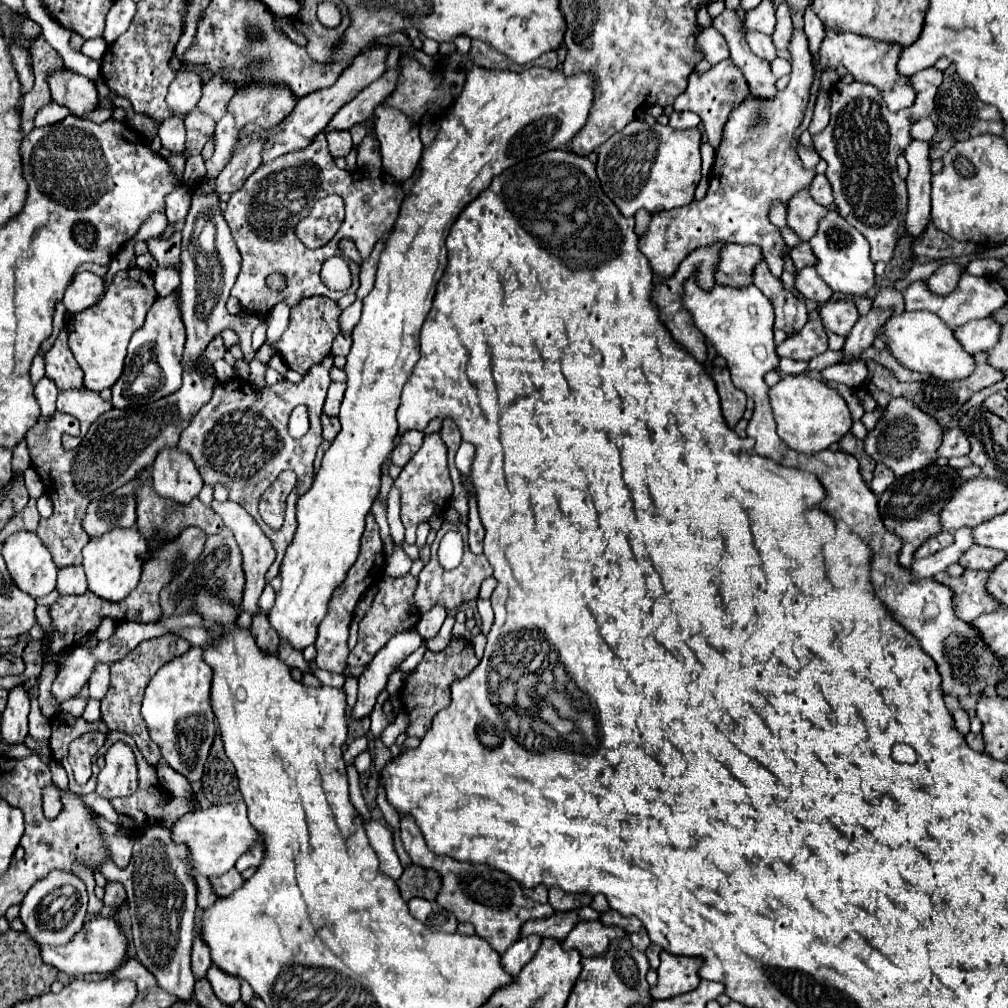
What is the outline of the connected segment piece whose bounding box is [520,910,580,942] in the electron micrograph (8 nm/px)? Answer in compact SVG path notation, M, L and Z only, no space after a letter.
M578 910L572 912L554 912L550 918L544 920L530 920L520 928L520 938L536 934L540 938L554 938L554 940L564 940L568 932L580 922Z

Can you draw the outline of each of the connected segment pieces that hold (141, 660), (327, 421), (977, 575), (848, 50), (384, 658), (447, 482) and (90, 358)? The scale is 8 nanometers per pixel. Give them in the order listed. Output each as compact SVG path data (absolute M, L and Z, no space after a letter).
M160 636L156 640L142 642L126 658L112 664L110 690L108 690L108 696L104 696L104 700L102 700L102 720L106 722L108 730L118 730L118 732L130 734L136 740L136 746L142 752L142 756L146 758L146 762L152 764L152 766L160 760L160 750L150 740L146 724L140 716L140 704L142 704L144 688L146 688L148 680L158 672L158 668L162 668L166 662L182 656L188 650L190 650L190 644L186 640L180 640L178 636Z
M322 416L322 438L332 442L338 432L340 432L340 422L338 422L338 418Z
M966 570L958 578L952 578L948 572L938 572L932 578L954 592L956 616L964 622L972 622L976 616L1000 608L996 600L992 600L988 592L984 592L984 580L988 578L988 572Z
M826 28L826 38L820 46L820 56L822 56L822 66L846 66L846 70L854 76L856 82L864 82L864 84L872 84L880 90L882 98L886 100L886 106L890 112L896 112L900 108L908 108L908 104L912 104L914 100L914 88L910 84L908 76L898 74L896 64L900 58L902 46L898 44L878 44L874 38L866 38L860 34L852 34L852 32L834 32L830 28Z
M412 628L406 632L398 632L392 636L392 640L374 656L372 664L366 666L364 674L358 678L358 702L352 710L352 720L362 720L372 714L372 708L376 704L376 696L386 688L388 676L396 670L396 666L408 658L414 650L422 646L422 636Z
M426 434L422 448L410 458L410 462L402 468L398 480L394 484L402 492L402 524L406 528L406 542L414 544L416 542L416 528L420 522L428 520L432 514L442 512L452 496L452 480L448 474L448 464L446 464L446 446L440 438L440 434Z
M130 268L116 274L112 286L108 288L106 296L98 304L68 318L66 322L66 328L70 330L68 346L76 362L84 370L84 384L88 390L100 392L116 384L124 368L126 346L132 334L138 328L142 328L146 312L150 310L154 300L156 300L156 292L154 292L152 274L140 268Z

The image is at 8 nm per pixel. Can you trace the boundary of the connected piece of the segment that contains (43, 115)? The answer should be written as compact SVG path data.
M50 102L50 104L46 104L46 106L36 114L34 126L36 126L36 128L44 128L44 126L50 126L50 124L56 124L56 122L64 120L68 114L70 114L68 108Z

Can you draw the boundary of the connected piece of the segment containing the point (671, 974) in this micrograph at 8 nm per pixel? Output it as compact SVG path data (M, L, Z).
M660 952L660 966L658 966L658 982L656 986L650 988L650 998L652 1000L666 1000L666 998L674 998L680 996L684 992L694 990L700 984L700 976L696 976L696 972L700 970L700 958L688 958L688 956L674 956L668 952Z

